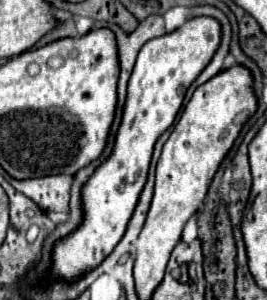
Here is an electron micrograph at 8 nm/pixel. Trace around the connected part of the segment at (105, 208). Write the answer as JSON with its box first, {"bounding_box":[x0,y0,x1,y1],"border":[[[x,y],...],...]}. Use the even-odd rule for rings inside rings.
{"bounding_box":[52,17,222,281],"border":[[[194,17],[162,37],[150,39],[138,53],[128,81],[128,99],[112,155],[94,171],[82,189],[84,221],[66,239],[54,245],[52,275],[72,281],[94,269],[116,247],[132,217],[138,195],[146,183],[148,165],[156,139],[174,123],[186,89],[204,71],[220,45],[222,27],[214,17]]]}

